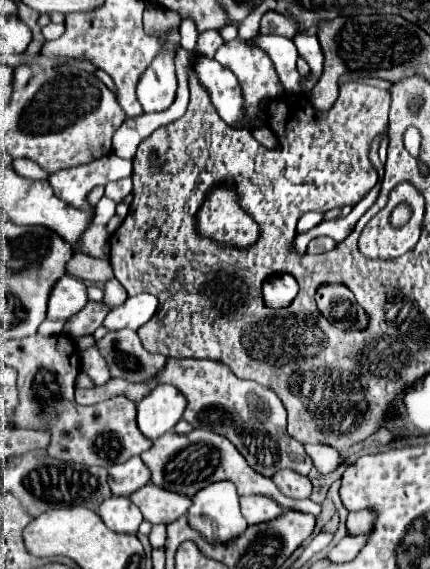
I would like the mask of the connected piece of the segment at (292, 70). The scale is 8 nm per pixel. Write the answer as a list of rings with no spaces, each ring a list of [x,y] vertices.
[[[266,34],[266,36],[256,36],[250,42],[254,44],[254,48],[260,48],[270,56],[286,92],[296,92],[296,94],[302,92],[300,74],[296,70],[298,50],[290,38]]]

